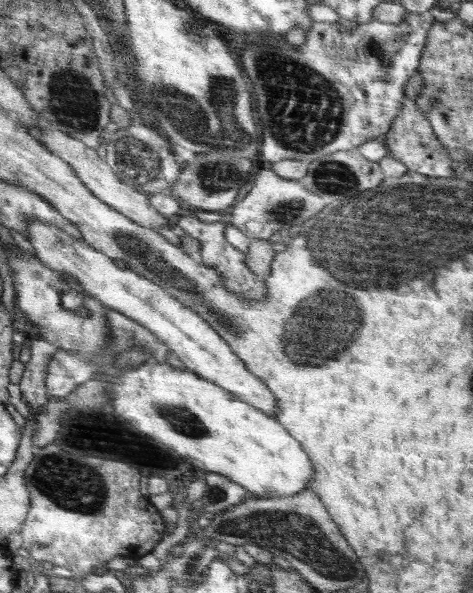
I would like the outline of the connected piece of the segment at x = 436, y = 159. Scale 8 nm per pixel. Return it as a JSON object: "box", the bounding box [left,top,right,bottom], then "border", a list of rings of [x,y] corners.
{"box":[386,97,457,178],"border":[[[407,97],[402,103],[401,113],[394,119],[386,138],[389,156],[401,161],[410,171],[435,178],[457,178],[452,167],[456,162],[451,160],[445,144],[438,139],[430,120],[415,105],[413,99]]]}

